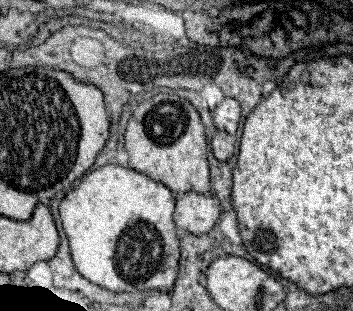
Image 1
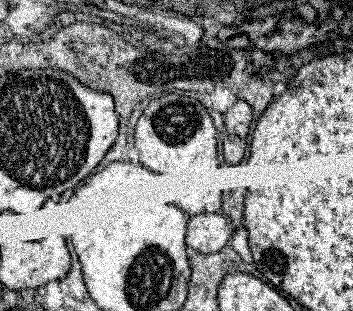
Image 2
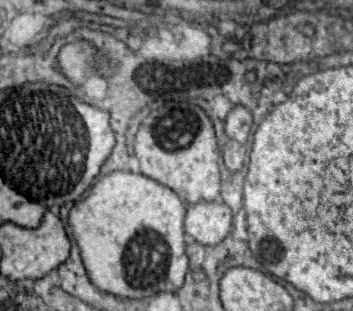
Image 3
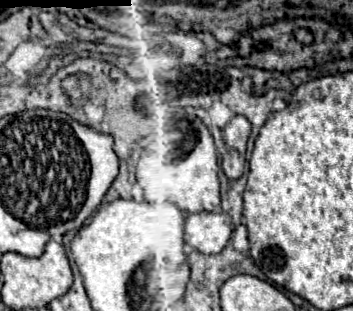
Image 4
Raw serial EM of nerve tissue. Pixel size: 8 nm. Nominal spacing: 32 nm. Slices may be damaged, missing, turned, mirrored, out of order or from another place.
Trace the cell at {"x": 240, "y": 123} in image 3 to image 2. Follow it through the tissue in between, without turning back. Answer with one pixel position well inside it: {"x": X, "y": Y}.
{"x": 238, "y": 121}

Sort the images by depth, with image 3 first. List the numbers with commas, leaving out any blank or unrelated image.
3, 4, 2, 1

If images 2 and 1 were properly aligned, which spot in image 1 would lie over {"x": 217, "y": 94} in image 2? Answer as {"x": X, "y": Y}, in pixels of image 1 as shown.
{"x": 205, "y": 90}

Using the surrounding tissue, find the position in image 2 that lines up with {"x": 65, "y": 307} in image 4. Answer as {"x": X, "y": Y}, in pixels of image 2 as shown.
{"x": 63, "y": 290}

